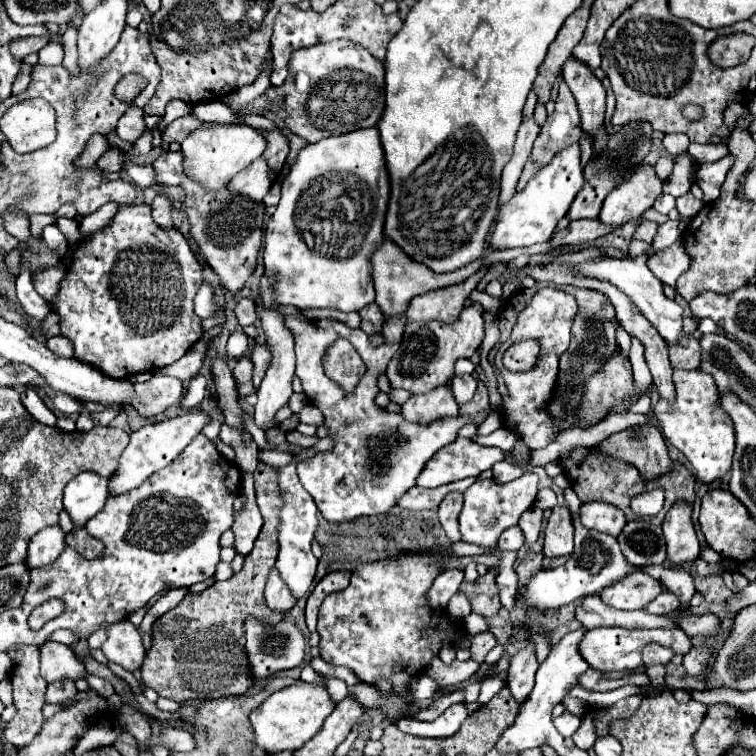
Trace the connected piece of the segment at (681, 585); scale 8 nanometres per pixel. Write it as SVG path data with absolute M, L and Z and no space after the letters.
M645 567L645 573L649 573L651 577L663 581L673 593L677 593L677 599L685 605L689 605L693 593L695 593L695 585L693 585L693 577L691 573L687 573L681 567Z

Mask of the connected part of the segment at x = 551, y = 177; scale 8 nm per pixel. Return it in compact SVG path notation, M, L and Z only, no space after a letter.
M573 143L565 147L559 155L553 157L553 161L543 167L523 191L501 209L501 217L497 221L497 227L493 231L493 245L499 249L509 247L527 247L535 243L549 241L553 235L555 225L567 215L573 199L581 191L585 179L583 179L583 167L581 167L581 147L579 143Z

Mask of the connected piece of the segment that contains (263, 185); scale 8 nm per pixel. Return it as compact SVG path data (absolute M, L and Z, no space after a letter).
M259 157L247 169L243 169L241 173L237 173L231 179L229 189L233 193L241 193L245 197L253 197L253 201L263 201L263 197L267 195L271 183L273 181L269 177L267 159L265 157Z

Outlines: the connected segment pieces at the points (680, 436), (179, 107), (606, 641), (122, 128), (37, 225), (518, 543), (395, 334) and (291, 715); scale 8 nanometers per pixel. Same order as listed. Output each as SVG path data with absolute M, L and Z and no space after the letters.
M674 369L673 382L677 389L677 405L665 405L665 401L659 401L655 405L655 415L659 417L661 423L661 431L665 435L665 439L675 445L693 465L693 469L697 471L697 481L703 485L709 485L721 477L725 477L725 473L731 471L733 465L733 453L735 453L735 425L733 419L729 417L729 413L721 407L719 403L719 391L717 385L713 381L713 377L699 370L681 370Z
M175 99L175 101L171 101L169 105L167 105L167 111L165 111L165 121L162 121L159 130L163 132L169 121L175 121L177 117L183 117L183 115L189 115L191 113L191 105L189 103L185 103L185 101L179 101L179 99Z
M591 629L585 635L585 641L581 641L581 653L585 653L585 661L597 671L623 671L623 669L635 669L641 667L641 651L649 643L659 643L663 647L669 647L673 653L687 655L693 647L689 637L681 629Z
M129 105L129 109L125 111L125 115L119 119L117 125L117 135L127 139L127 137L141 137L145 131L145 113L141 107L137 105Z
M31 215L31 235L39 237L41 231L43 231L43 227L49 225L49 223L53 223L53 221L55 221L53 215Z
M515 525L515 527L509 527L507 531L501 533L501 537L497 541L497 547L501 551L519 551L523 547L523 543L525 543L523 531L521 531L519 525Z
M393 317L393 319L385 321L385 323L383 323L383 335L385 335L385 341L401 341L405 323L407 323L405 317Z
M295 681L293 685L269 695L263 701L263 705L257 707L249 715L253 731L255 731L255 741L267 753L277 753L277 751L287 751L287 749L301 749L309 739L313 739L317 735L323 721L333 713L335 705L337 703L331 699L325 685Z

